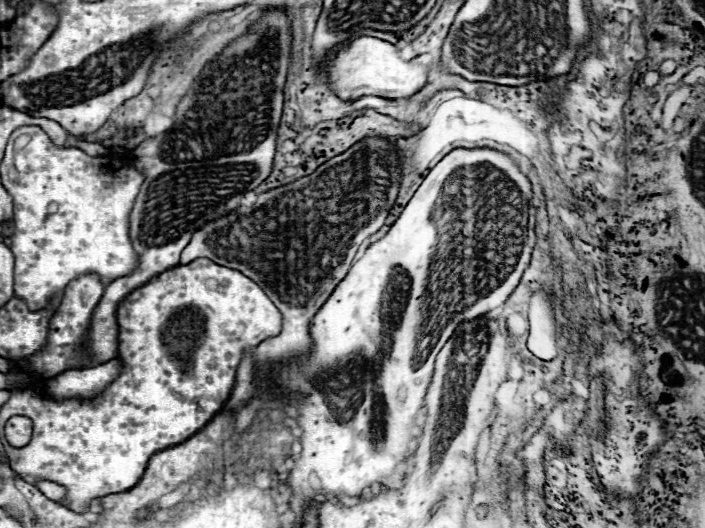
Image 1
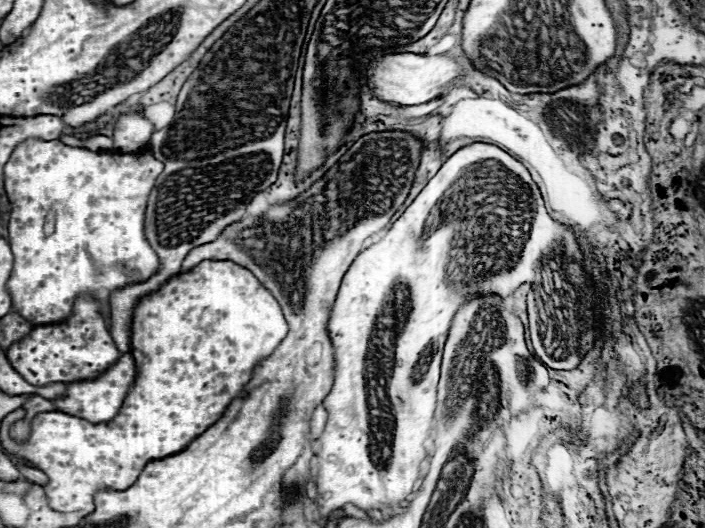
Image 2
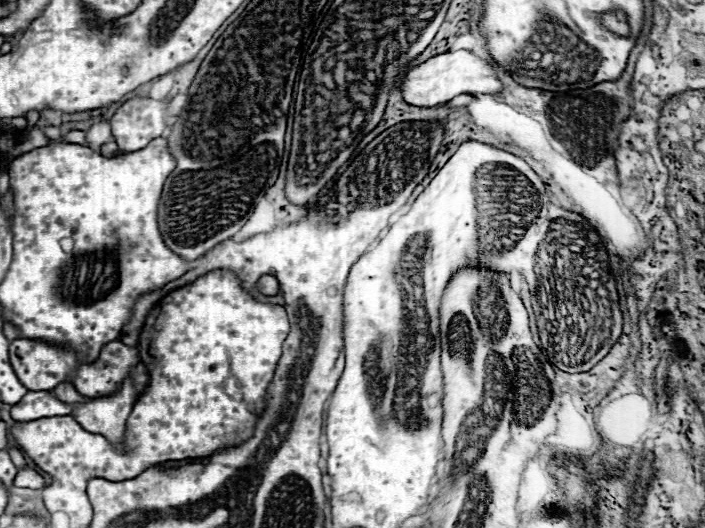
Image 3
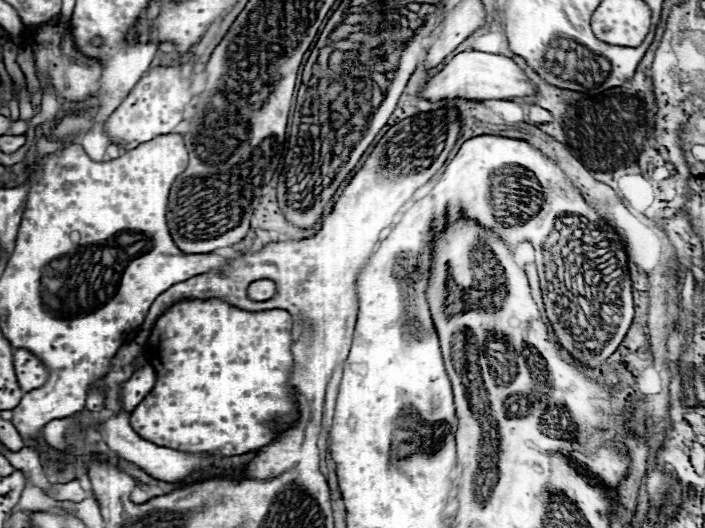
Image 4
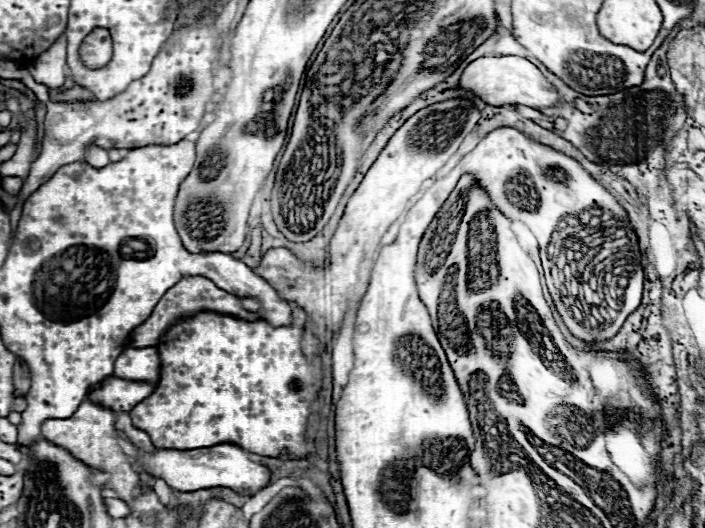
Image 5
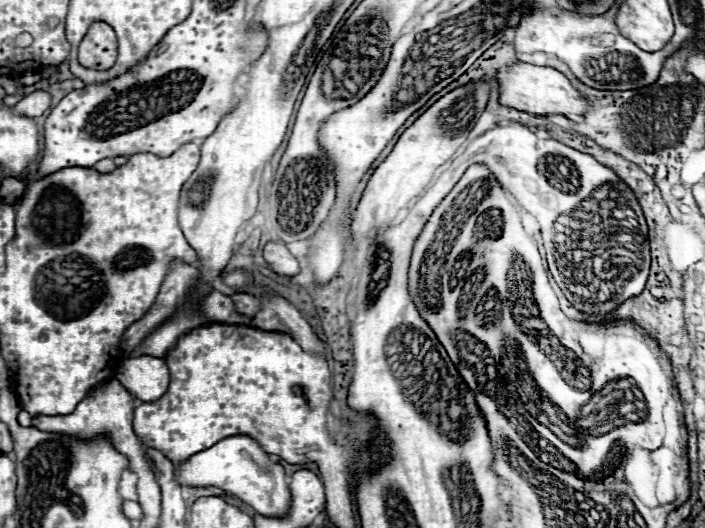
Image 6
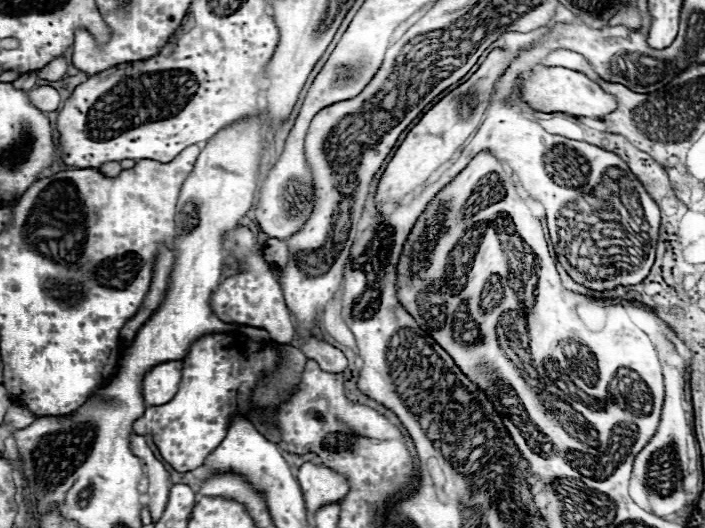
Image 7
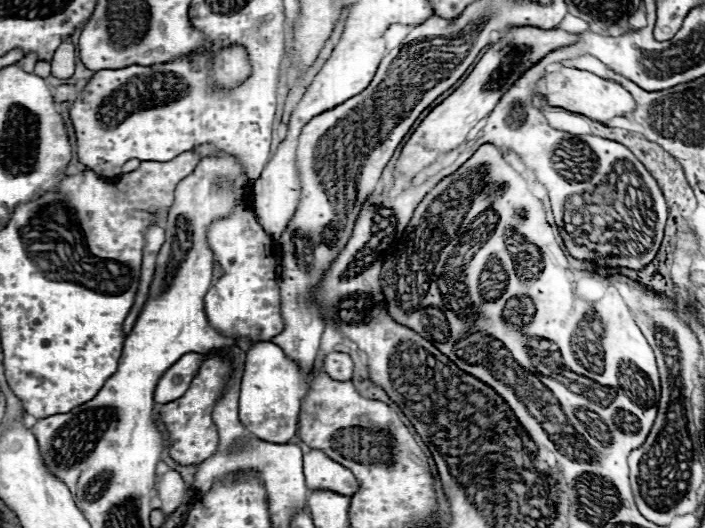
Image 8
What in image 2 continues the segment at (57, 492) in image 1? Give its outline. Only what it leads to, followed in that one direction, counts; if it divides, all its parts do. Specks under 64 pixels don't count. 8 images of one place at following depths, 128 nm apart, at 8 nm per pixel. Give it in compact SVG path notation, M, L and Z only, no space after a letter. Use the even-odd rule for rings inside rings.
M18 464L18 470L20 470L20 474L22 474L28 482L32 482L32 484L40 484L40 486L46 486L46 484L48 484L48 476L46 476L44 472L36 470L36 468L28 468L28 466L24 466L24 464Z

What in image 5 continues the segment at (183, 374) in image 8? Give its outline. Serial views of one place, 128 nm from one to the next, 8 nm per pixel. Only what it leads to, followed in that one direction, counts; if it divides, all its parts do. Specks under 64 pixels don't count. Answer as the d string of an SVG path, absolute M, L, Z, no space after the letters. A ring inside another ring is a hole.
M126 348L122 356L116 360L114 376L124 380L142 380L142 382L158 382L160 376L160 360L156 348Z

